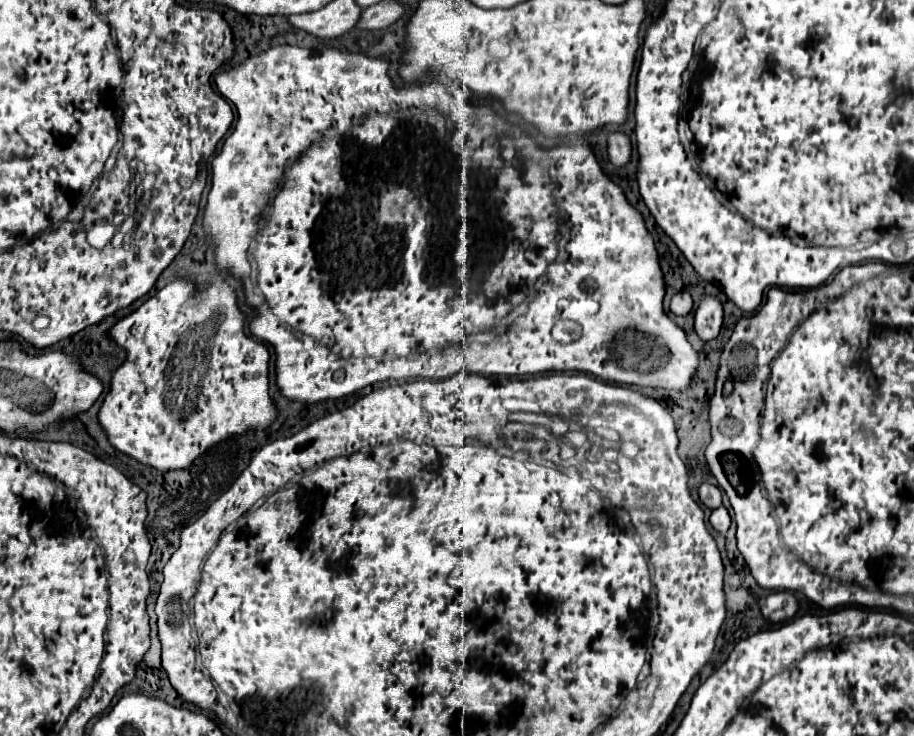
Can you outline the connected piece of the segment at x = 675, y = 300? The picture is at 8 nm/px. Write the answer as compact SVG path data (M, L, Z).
M678 292L670 300L670 310L678 316L686 316L692 310L692 298L688 292Z

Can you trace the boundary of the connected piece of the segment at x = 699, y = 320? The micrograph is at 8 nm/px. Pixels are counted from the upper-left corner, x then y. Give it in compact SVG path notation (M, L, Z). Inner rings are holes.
M704 294L700 298L700 304L694 314L694 326L704 342L718 336L722 326L722 302L716 296Z

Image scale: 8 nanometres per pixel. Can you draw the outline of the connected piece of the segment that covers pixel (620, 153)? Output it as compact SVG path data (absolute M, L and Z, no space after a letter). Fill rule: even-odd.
M610 134L608 136L608 154L610 154L610 162L616 168L624 168L630 158L632 158L632 146L626 134Z

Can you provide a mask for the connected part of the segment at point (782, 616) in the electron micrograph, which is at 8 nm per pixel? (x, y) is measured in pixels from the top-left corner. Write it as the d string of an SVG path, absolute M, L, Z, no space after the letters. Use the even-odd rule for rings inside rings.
M774 592L764 598L762 614L770 622L786 622L798 612L798 602L790 592Z

